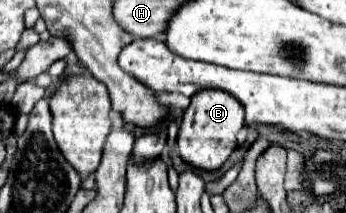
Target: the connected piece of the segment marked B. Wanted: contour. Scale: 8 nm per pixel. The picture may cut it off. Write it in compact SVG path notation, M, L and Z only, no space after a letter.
M206 89L192 95L190 107L184 111L180 131L178 131L178 153L184 161L194 167L216 171L230 157L230 153L238 145L238 133L244 127L244 111L238 99L234 99L226 91Z

